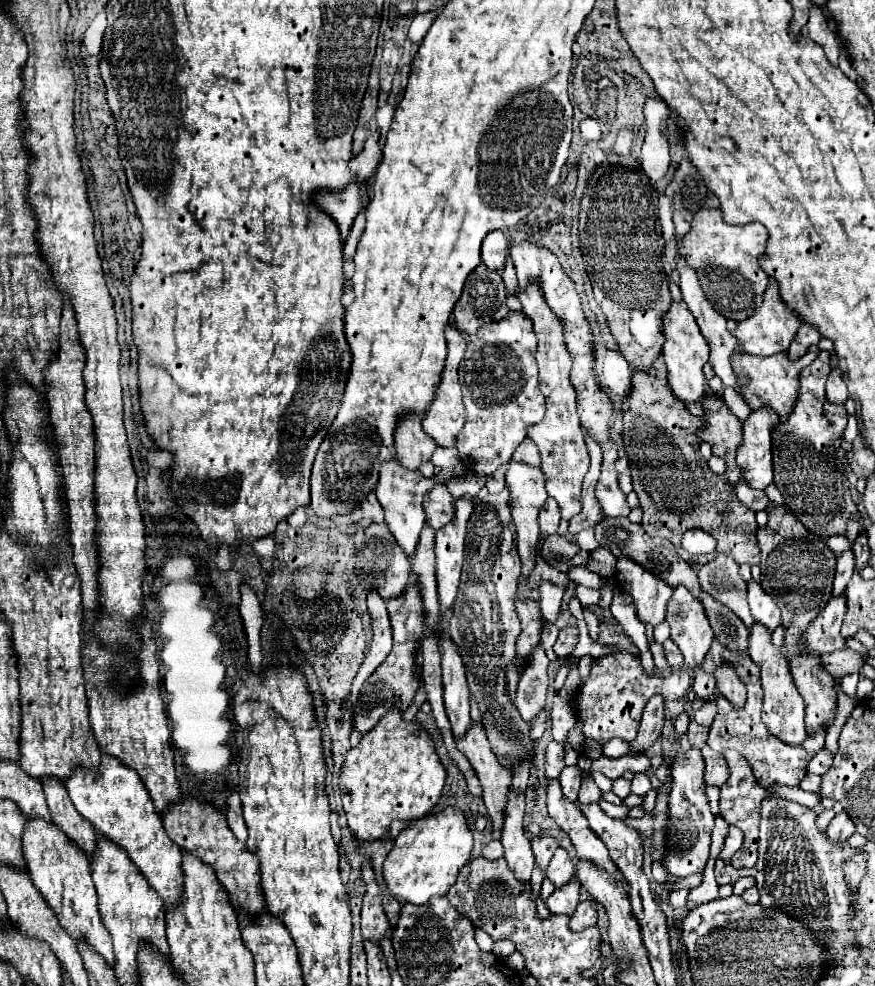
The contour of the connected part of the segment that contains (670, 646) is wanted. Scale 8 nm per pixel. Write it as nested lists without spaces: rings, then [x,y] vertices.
[[[667,639],[667,641],[663,643],[663,647],[665,647],[665,657],[667,657],[669,665],[671,665],[671,667],[681,667],[684,663],[684,658],[683,655],[681,655],[681,651],[679,651],[679,647],[673,643],[673,639]]]

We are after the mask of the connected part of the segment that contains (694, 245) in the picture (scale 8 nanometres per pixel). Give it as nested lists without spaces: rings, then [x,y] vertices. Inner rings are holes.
[[[701,209],[693,221],[691,231],[683,237],[683,253],[687,261],[697,269],[701,287],[719,313],[727,319],[743,321],[763,301],[763,293],[769,285],[767,273],[759,265],[759,257],[765,255],[767,229],[761,223],[729,225],[723,221],[721,209]]]

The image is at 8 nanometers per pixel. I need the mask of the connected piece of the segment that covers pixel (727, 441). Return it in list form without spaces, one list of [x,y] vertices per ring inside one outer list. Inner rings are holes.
[[[705,395],[701,401],[703,415],[701,415],[701,429],[697,431],[701,441],[707,441],[713,447],[713,455],[727,459],[727,479],[731,485],[735,485],[741,475],[739,467],[733,459],[735,447],[739,447],[741,439],[741,421],[733,415],[733,411],[727,407],[723,397],[719,395]]]

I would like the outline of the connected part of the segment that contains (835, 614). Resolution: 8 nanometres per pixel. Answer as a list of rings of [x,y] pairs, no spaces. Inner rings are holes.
[[[835,595],[829,599],[827,607],[819,613],[819,617],[811,623],[811,627],[803,635],[803,645],[807,647],[807,651],[825,655],[845,647],[845,639],[839,633],[845,611],[847,611],[845,595]]]

